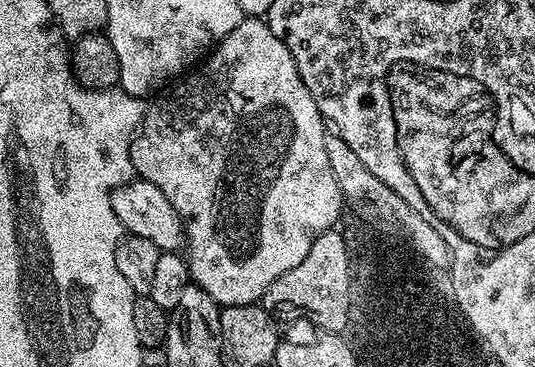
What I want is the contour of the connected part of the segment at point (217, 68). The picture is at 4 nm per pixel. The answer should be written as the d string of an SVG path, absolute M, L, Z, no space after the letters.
M259 17L243 18L233 33L216 43L210 54L194 69L188 70L171 89L168 95L160 94L160 99L144 110L143 121L132 138L131 160L135 174L157 185L157 189L169 197L169 205L173 205L176 213L185 220L185 258L190 282L205 289L220 308L259 303L269 285L273 285L281 273L289 273L289 269L305 261L305 253L309 253L313 241L322 231L332 230L338 224L335 222L339 219L339 210L344 210L343 195L337 189L333 169L329 169L329 153L325 153L325 136L329 131L323 114L317 109L317 101L313 101L313 93L309 93L305 81L301 81L293 53L289 53L285 41L281 41L271 26Z

